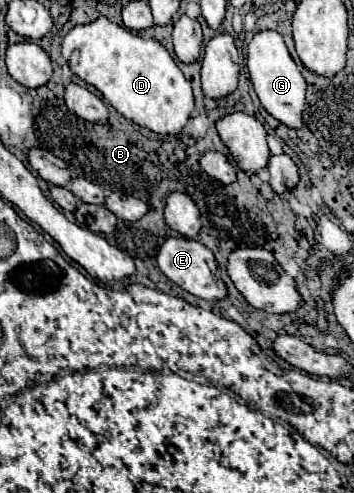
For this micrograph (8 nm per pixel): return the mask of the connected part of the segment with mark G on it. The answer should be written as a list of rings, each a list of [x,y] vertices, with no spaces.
[[[274,30],[258,32],[252,42],[248,44],[248,70],[254,90],[260,98],[260,104],[272,114],[278,122],[288,128],[300,130],[302,128],[302,112],[306,104],[306,80],[302,78],[296,62],[292,60],[282,36]]]

